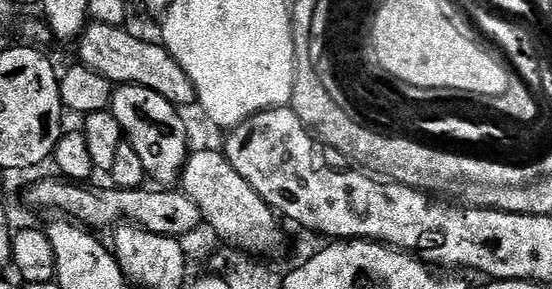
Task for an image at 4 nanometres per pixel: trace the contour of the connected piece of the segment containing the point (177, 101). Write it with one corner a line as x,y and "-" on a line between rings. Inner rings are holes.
91,22
77,40
78,59
81,66
92,69
92,73
100,73
115,85
127,83
140,85
144,89
152,89
152,93
160,93
179,109
194,107
198,94
184,69
170,56
169,51
161,42
149,43
138,35
133,35
126,27
113,27

